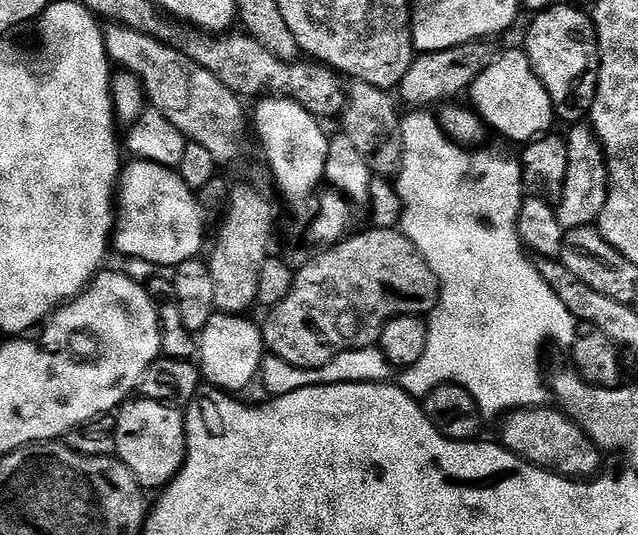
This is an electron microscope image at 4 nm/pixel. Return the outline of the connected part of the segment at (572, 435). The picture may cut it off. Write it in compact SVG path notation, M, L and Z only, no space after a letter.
M524 408L512 410L502 419L501 444L518 458L541 466L565 478L590 480L601 470L601 451L573 419L558 408Z

